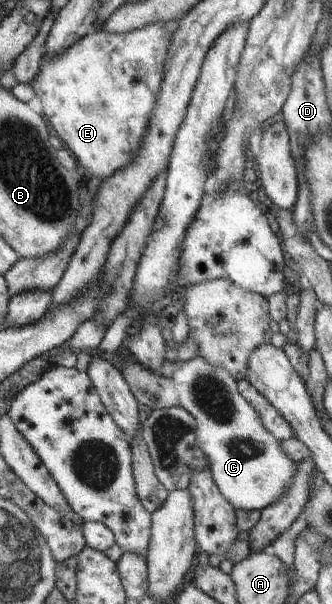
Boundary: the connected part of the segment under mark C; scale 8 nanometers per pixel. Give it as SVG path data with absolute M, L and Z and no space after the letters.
M196 356L188 362L177 362L171 380L176 386L180 407L196 420L198 448L208 456L212 479L222 497L235 510L256 511L264 510L270 504L274 504L278 498L283 498L292 484L292 478L296 476L296 472L294 472L296 463L282 454L281 440L276 440L272 434L268 434L268 430L264 430L256 410L240 396L237 381L226 370L204 362L204 358L200 358L200 356Z

